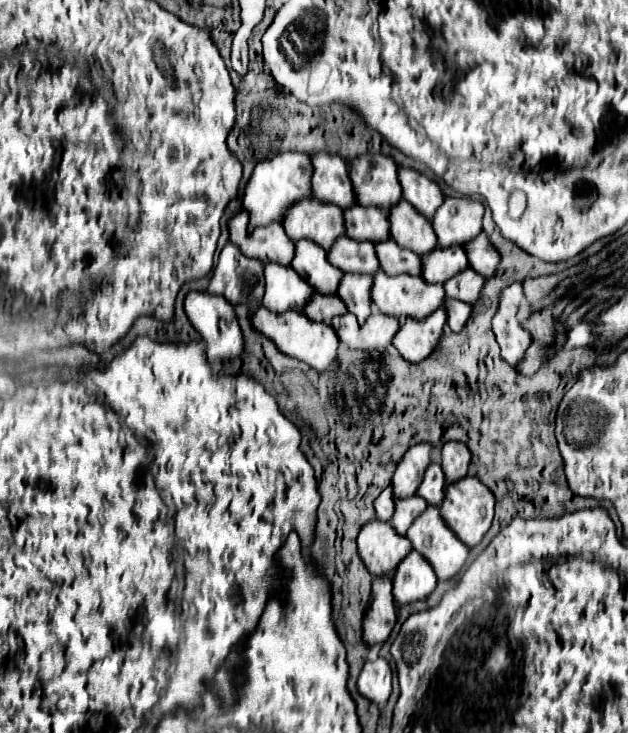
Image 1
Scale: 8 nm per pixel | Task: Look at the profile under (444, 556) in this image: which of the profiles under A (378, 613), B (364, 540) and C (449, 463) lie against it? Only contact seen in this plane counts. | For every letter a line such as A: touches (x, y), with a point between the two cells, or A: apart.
A: apart
B: touches (409, 542)
C: apart

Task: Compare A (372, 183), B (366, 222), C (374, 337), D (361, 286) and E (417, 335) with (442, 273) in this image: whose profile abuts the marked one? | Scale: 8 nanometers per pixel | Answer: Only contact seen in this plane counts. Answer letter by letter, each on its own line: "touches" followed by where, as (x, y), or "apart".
A: apart
B: apart
C: apart
D: apart
E: apart

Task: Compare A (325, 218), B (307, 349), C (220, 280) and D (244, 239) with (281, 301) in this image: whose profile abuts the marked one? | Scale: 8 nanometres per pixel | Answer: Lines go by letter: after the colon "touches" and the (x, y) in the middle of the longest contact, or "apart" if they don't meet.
A: apart
B: touches (282, 311)
C: touches (264, 283)
D: touches (277, 263)

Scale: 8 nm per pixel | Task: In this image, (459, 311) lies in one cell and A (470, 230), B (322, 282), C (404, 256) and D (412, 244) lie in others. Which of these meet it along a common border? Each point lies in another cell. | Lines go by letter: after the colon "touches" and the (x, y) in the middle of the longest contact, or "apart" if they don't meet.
A: apart
B: apart
C: apart
D: apart

